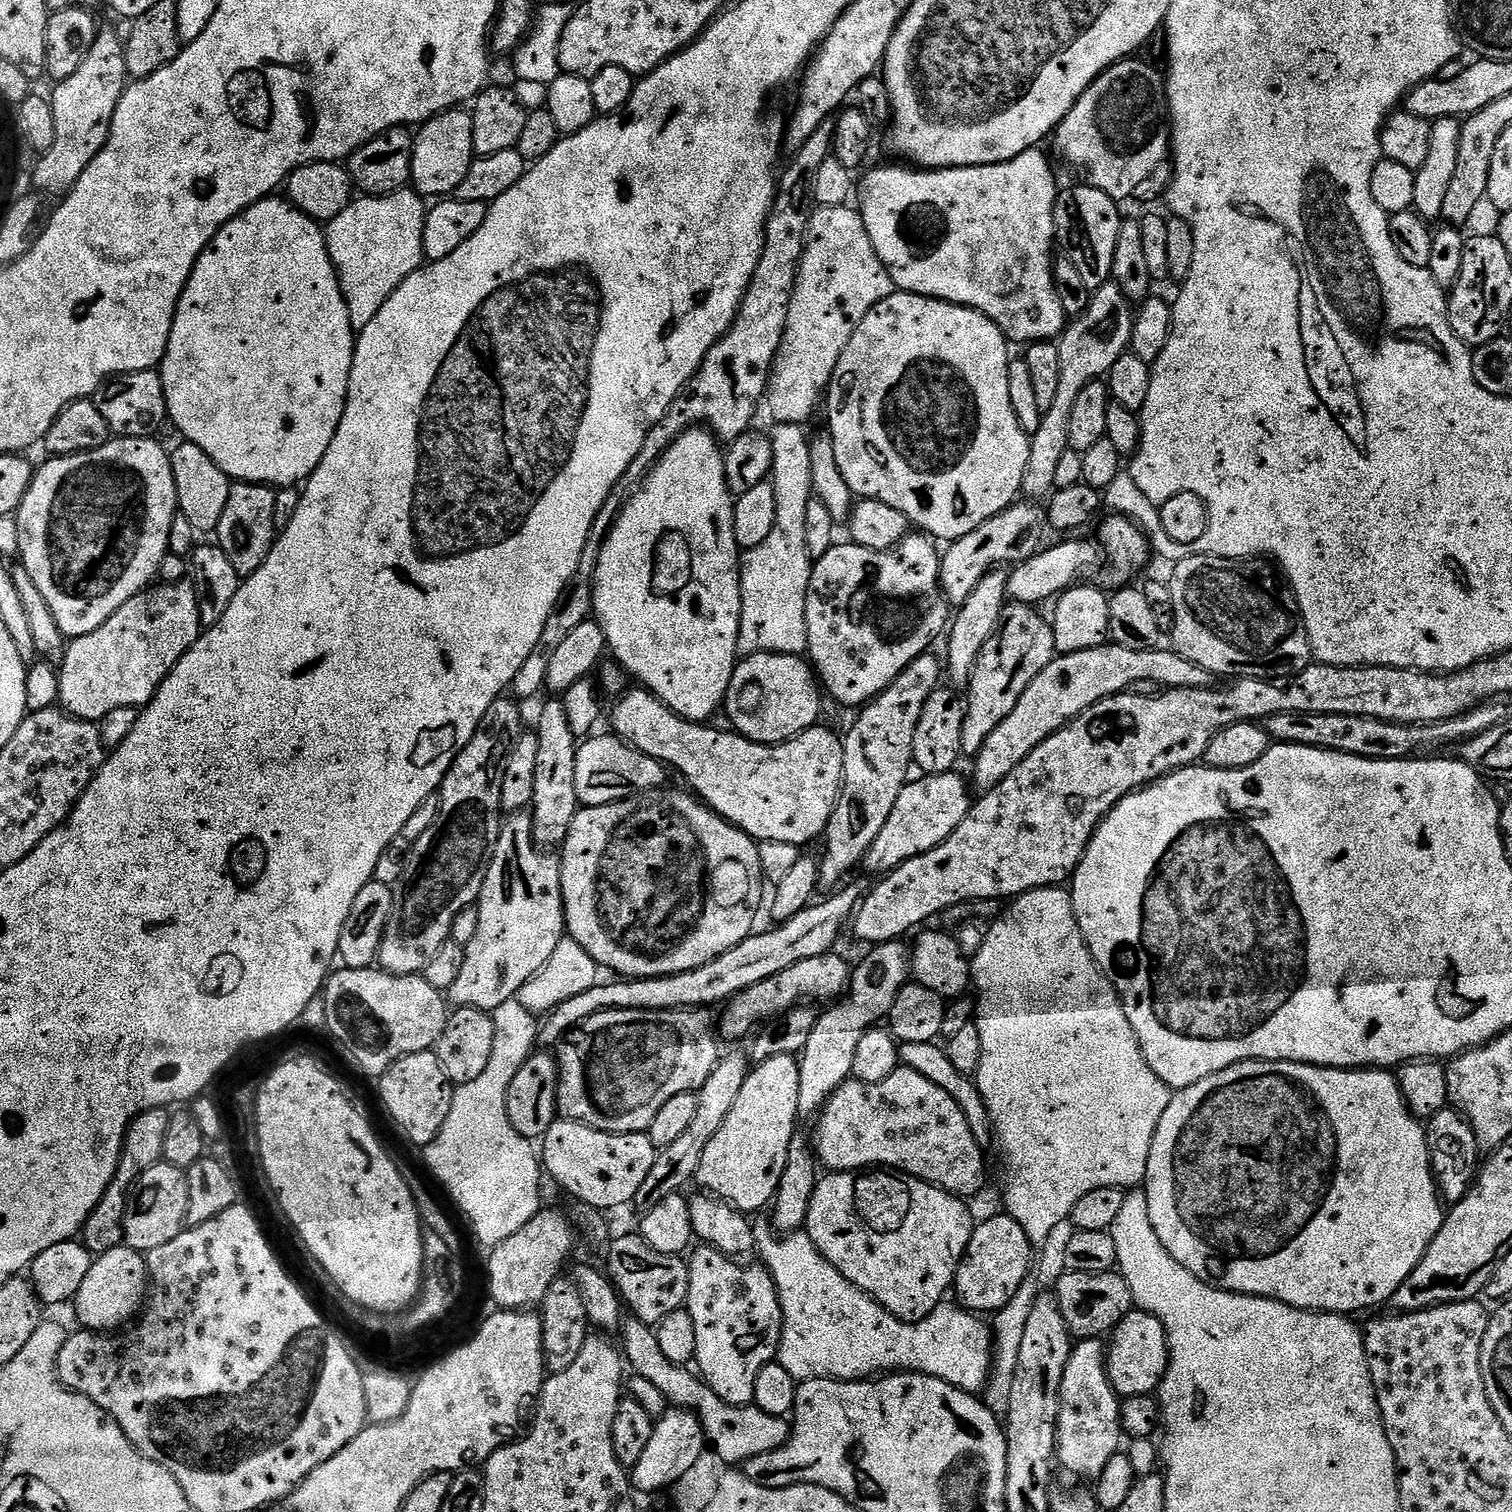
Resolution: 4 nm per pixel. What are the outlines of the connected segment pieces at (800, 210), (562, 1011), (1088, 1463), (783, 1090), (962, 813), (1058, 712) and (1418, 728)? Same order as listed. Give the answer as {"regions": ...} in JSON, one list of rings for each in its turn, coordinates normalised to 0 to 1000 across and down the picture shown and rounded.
{"regions":[[[[550,79],[545,79],[544,83],[541,83],[536,91],[533,91],[532,96],[526,99],[524,103],[526,104],[522,107],[521,112],[515,114],[513,132],[505,148],[505,165],[501,171],[499,183],[496,184],[496,189],[488,202],[487,210],[479,223],[470,229],[467,237],[455,251],[455,255],[450,258],[449,263],[443,266],[443,271],[440,271],[438,276],[427,287],[425,298],[422,298],[419,306],[414,308],[414,313],[409,316],[398,337],[393,343],[382,377],[377,382],[374,390],[372,390],[369,398],[366,398],[366,403],[364,409],[361,409],[361,417],[358,417],[358,422],[356,427],[353,427],[353,433],[345,438],[345,443],[343,443],[340,448],[337,458],[342,464],[347,464],[351,460],[360,457],[361,442],[364,440],[364,435],[366,435],[366,430],[369,430],[372,423],[392,407],[392,383],[397,362],[415,329],[423,323],[424,318],[429,315],[429,312],[434,308],[440,297],[456,283],[468,282],[477,292],[483,292],[498,282],[500,269],[502,267],[503,269],[506,264],[508,249],[511,247],[511,241],[513,239],[519,223],[522,197],[525,194],[532,159],[534,158],[534,135],[537,132],[537,118],[538,115],[541,115],[541,110],[544,110],[544,107],[550,103],[550,83]]],[[[563,585],[562,587],[558,587],[551,589],[548,592],[551,592],[548,595],[545,595],[543,598],[538,597],[528,604],[525,604],[525,607],[514,610],[511,612],[513,614],[509,614],[509,616],[501,616],[491,623],[488,623],[488,626],[480,628],[480,631],[474,632],[459,642],[454,642],[451,644],[445,646],[435,646],[433,647],[405,648],[406,649],[401,651],[397,650],[392,652],[387,657],[368,665],[359,673],[356,677],[355,691],[358,693],[368,692],[373,685],[384,676],[392,673],[393,670],[403,667],[463,668],[466,665],[471,665],[468,664],[476,665],[483,661],[485,659],[487,659],[491,655],[512,644],[517,644],[517,642],[525,639],[525,636],[533,636],[533,634],[548,632],[552,628],[550,626],[552,626],[556,616],[558,614],[559,616],[560,612],[563,609],[570,595],[570,589],[569,590],[567,585]]],[[[729,886],[716,886],[710,891],[701,920],[701,937],[698,946],[698,966],[706,974],[722,979],[731,972],[731,967],[741,960],[741,927],[733,911]]],[[[513,698],[507,702],[499,704],[493,713],[493,718],[488,723],[488,726],[478,742],[478,747],[470,753],[470,758],[464,763],[464,769],[460,774],[460,780],[466,789],[474,792],[493,803],[500,803],[510,797],[513,792],[517,776],[522,763],[522,755],[527,751],[526,741],[528,734],[528,713],[529,702],[526,698]]],[[[630,509],[617,513],[611,512],[608,514],[609,516],[601,515],[597,525],[594,525],[594,530],[591,530],[591,536],[589,536],[589,541],[586,541],[586,546],[583,546],[581,554],[578,554],[578,560],[571,565],[571,576],[589,577],[602,567],[618,562],[618,560],[626,557],[634,549],[634,544],[639,541],[644,531],[644,527],[640,527],[641,517],[634,511]]],[[[731,425],[729,427],[721,430],[713,430],[699,433],[698,437],[695,437],[688,444],[687,448],[684,448],[684,451],[681,451],[681,454],[679,454],[679,456],[676,456],[676,462],[673,462],[673,467],[671,467],[671,470],[668,470],[668,473],[659,480],[657,485],[655,485],[655,488],[652,488],[652,491],[649,491],[649,496],[644,501],[644,505],[646,506],[643,508],[644,514],[642,513],[644,519],[644,515],[646,515],[646,519],[648,521],[647,523],[649,524],[654,524],[655,521],[660,520],[663,517],[663,515],[665,515],[665,512],[668,512],[671,509],[671,507],[675,505],[690,489],[694,488],[694,485],[704,481],[711,474],[714,474],[728,463],[739,460],[741,458],[747,456],[750,451],[762,451],[767,456],[802,454],[803,448],[800,443],[792,440],[792,438],[787,438],[787,435],[782,435],[776,430],[771,429],[765,427],[758,430],[747,430],[741,426]]],[[[985,464],[978,466],[976,468],[973,468],[970,472],[964,475],[954,476],[950,479],[920,479],[916,476],[909,476],[909,475],[901,475],[900,474],[894,474],[893,472],[843,472],[835,477],[835,481],[839,485],[839,490],[845,492],[858,492],[864,495],[876,495],[882,499],[890,497],[894,500],[904,500],[905,503],[927,503],[933,501],[939,495],[939,492],[944,492],[946,489],[963,489],[968,490],[969,488],[976,487],[978,484],[981,484],[983,481],[987,481],[989,479],[995,478],[998,473],[997,468],[995,464]]]]}

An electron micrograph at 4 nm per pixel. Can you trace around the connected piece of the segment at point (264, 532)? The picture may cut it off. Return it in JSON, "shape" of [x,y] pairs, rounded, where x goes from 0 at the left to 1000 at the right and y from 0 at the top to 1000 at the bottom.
{"shape":[[[154,319],[152,329],[149,329],[149,337],[147,337],[147,345],[144,345],[142,353],[146,363],[152,369],[155,377],[163,382],[176,372],[184,351],[181,348],[181,336],[183,323],[177,320]]]}

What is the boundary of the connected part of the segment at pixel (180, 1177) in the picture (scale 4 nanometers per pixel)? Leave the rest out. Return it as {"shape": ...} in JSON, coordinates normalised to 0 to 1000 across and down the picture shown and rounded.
{"shape":[[[105,769],[99,771],[94,779],[91,779],[87,790],[85,792],[82,806],[82,823],[89,828],[97,829],[115,821],[123,812],[123,800],[126,798],[126,784],[122,773],[114,770]]]}

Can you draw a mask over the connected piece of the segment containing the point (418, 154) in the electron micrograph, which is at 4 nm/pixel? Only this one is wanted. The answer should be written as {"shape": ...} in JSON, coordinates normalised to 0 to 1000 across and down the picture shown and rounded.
{"shape":[[[296,72],[281,79],[273,91],[272,121],[274,126],[282,131],[292,131],[299,128],[308,118],[314,105],[313,99],[313,79],[308,72]]]}

